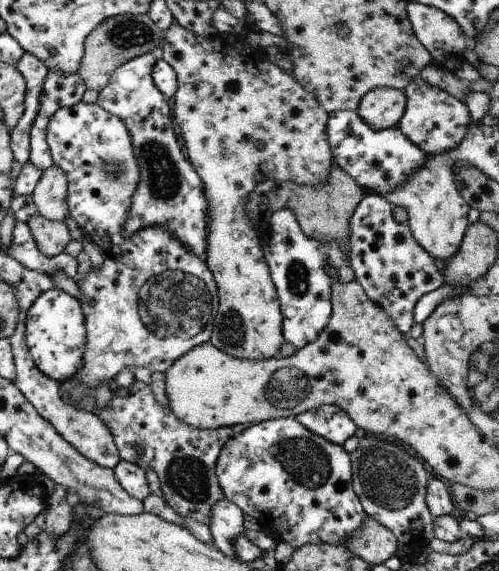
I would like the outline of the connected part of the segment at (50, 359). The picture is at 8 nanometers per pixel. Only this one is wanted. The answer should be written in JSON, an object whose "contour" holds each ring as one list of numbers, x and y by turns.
{"contour":[[59,288,41,293,41,295,35,299,33,305,31,305,29,311,27,311,25,323,25,337,29,353,35,365,37,365,37,369,39,369,43,375,47,375,47,377,50,377,53,381,61,383,73,378,84,368,84,353,87,351,88,345,87,317,80,301,75,299,72,294,65,293,65,290]]}

